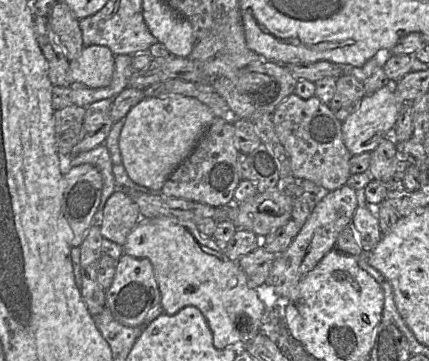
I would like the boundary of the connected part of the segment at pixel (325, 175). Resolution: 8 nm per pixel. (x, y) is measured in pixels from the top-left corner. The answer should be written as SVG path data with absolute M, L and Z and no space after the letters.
M292 93L272 113L275 132L290 159L295 178L305 179L317 186L334 191L346 185L349 176L350 152L344 145L342 122L318 97L302 99Z

